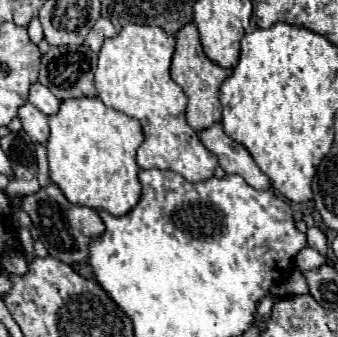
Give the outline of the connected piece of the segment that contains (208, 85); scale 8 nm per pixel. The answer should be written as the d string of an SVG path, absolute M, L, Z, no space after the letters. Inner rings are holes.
M186 24L186 28L182 28L176 34L176 52L172 58L172 68L170 68L172 80L184 90L184 94L188 96L188 106L186 106L186 122L194 128L194 130L206 130L210 126L214 126L216 122L222 120L222 106L218 102L218 92L222 82L232 74L232 70L226 70L214 62L210 62L202 50L200 44L200 36L198 36L198 28L194 24Z

